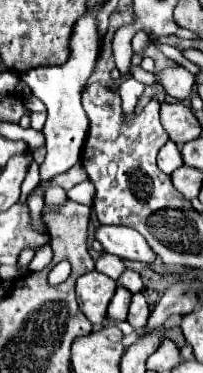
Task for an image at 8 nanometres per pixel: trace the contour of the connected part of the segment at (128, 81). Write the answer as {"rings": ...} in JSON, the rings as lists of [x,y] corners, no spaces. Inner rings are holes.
{"rings":[[[125,78],[119,86],[119,96],[121,96],[121,108],[125,114],[133,114],[135,112],[135,104],[139,100],[139,96],[143,94],[145,86],[141,82],[137,82],[135,78]]]}

